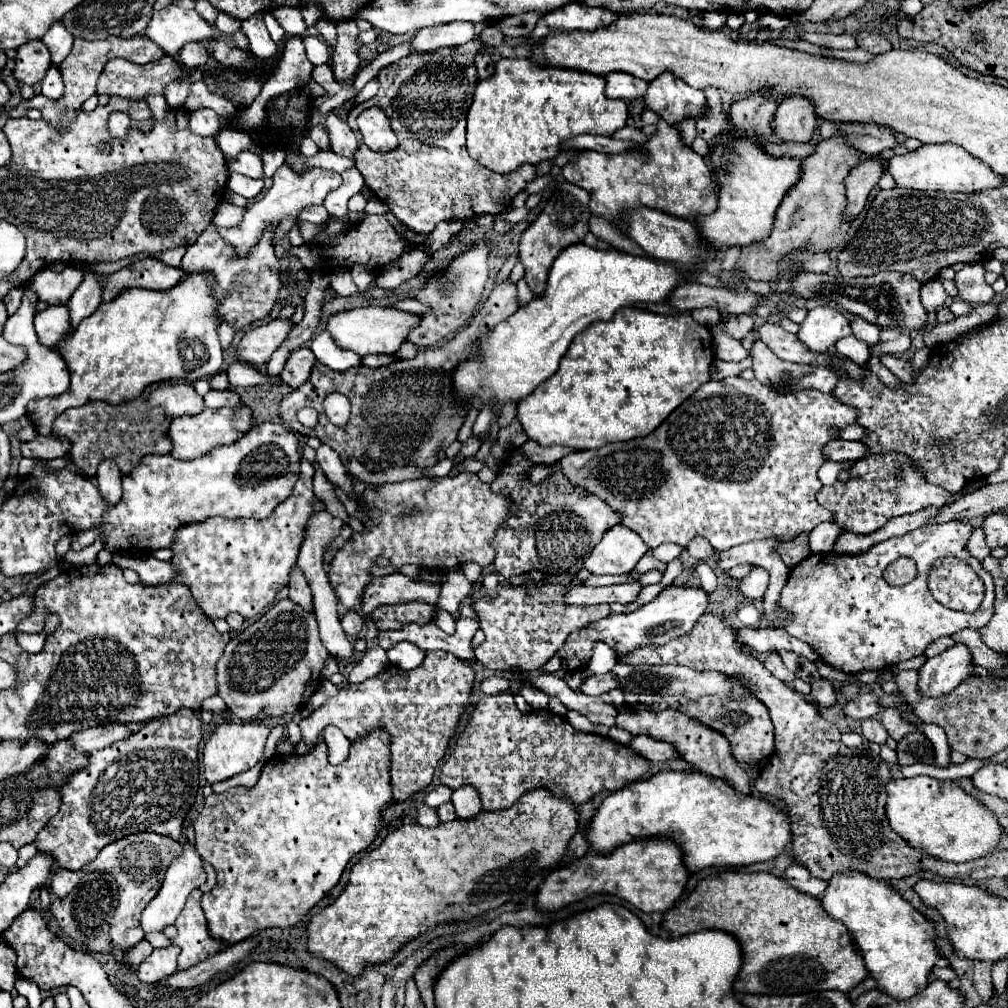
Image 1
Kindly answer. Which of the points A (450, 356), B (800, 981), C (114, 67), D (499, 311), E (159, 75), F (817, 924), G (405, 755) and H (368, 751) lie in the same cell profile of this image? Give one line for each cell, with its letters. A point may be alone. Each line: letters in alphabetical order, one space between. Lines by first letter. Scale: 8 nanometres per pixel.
A D
B F
C E
G
H

